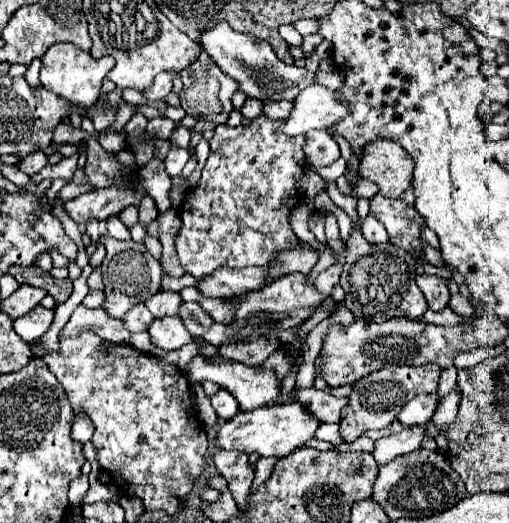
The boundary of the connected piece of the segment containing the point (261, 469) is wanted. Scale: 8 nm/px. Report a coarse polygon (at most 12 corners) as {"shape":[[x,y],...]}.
{"shape":[[259,458],[255,464],[255,480],[257,488],[271,476],[277,458]]}

